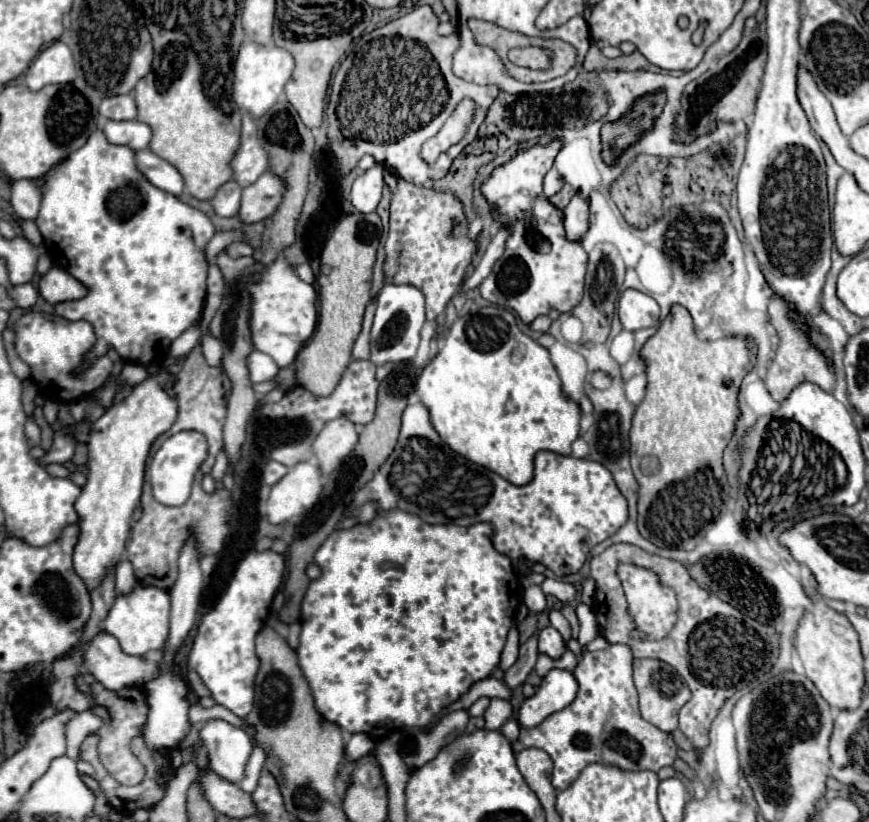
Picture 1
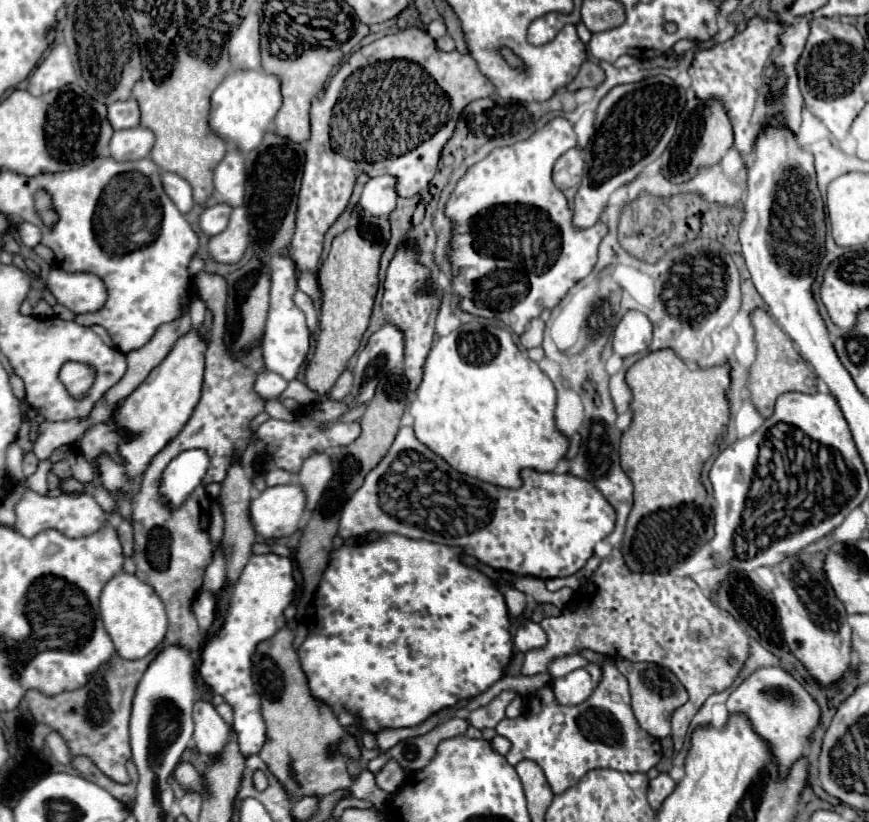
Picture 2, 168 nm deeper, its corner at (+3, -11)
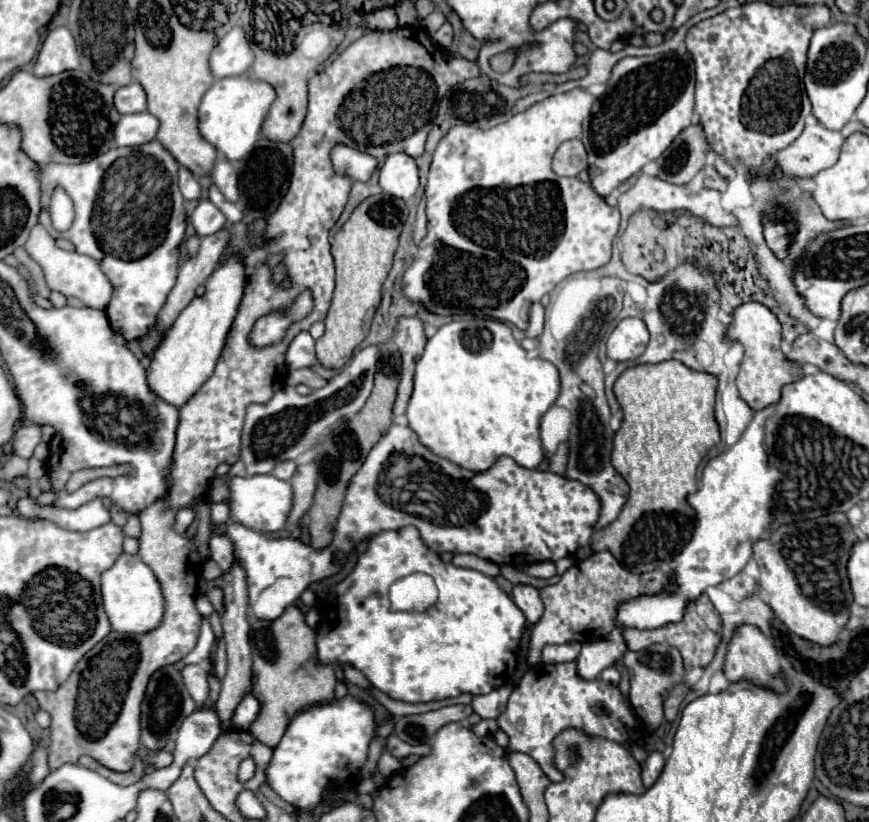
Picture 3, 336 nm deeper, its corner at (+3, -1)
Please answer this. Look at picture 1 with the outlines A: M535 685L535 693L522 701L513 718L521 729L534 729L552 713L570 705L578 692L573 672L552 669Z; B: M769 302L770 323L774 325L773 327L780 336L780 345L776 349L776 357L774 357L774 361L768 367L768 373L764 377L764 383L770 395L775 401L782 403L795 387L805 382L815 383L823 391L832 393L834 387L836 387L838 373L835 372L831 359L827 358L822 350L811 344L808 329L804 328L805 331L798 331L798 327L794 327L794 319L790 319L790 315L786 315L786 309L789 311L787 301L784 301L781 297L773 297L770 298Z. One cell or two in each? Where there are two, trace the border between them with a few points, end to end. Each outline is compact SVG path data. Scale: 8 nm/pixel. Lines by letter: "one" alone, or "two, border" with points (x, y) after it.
A: one
B: one

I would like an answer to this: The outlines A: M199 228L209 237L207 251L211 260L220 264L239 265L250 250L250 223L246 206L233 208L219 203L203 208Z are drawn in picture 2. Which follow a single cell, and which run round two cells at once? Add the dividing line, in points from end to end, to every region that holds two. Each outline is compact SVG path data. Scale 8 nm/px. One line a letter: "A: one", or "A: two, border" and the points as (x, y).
A: two, border (233, 208), (230, 211), (226, 226), (210, 239)

